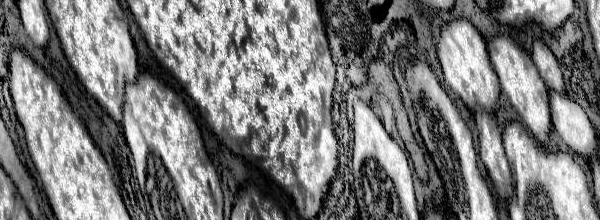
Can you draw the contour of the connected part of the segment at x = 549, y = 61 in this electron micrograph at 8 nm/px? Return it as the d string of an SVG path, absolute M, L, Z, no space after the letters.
M535 40L533 42L533 54L531 54L541 78L545 80L547 88L553 90L553 92L565 92L563 88L563 76L561 76L561 68L559 68L559 62L557 58L553 56L553 52L541 42L541 40Z

